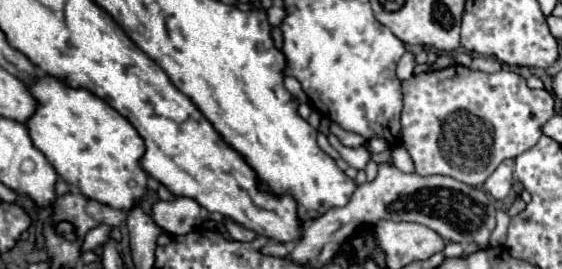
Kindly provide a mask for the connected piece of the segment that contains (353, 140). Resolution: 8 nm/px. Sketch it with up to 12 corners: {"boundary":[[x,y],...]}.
{"boundary":[[330,123],[334,133],[344,145],[358,147],[364,143],[362,135],[342,129],[338,123]]}

